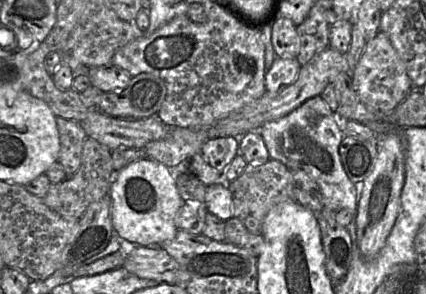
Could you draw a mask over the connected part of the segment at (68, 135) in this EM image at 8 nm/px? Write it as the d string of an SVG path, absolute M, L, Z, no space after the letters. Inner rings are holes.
M57 117L56 124L60 138L59 161L67 176L74 175L80 167L84 141L87 138L86 131L75 120Z

